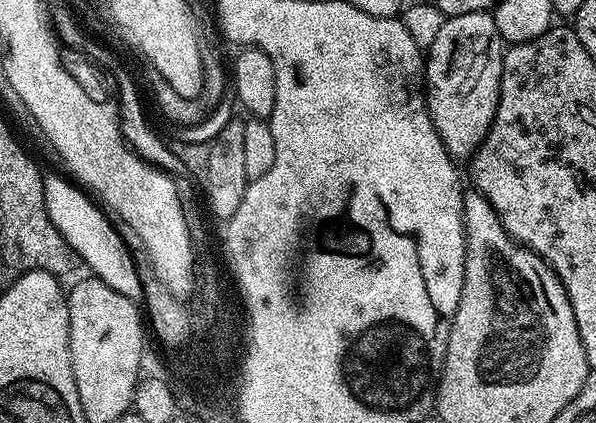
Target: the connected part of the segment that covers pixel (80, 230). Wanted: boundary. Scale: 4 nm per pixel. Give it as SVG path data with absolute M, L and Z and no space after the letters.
M56 174L45 175L44 195L47 212L50 213L54 226L62 233L66 242L82 256L89 271L131 302L139 303L142 291L137 270L122 236L103 209L83 189Z

